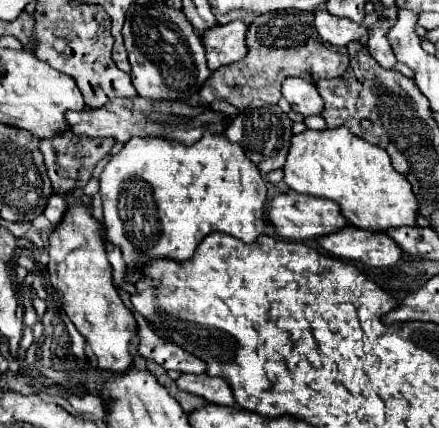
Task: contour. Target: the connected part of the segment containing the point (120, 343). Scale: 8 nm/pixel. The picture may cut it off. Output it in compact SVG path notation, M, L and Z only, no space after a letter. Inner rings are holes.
M66 194L66 202L68 212L62 224L58 224L50 234L50 284L62 296L64 312L90 344L98 368L126 372L134 364L132 356L128 354L128 344L130 338L138 332L136 320L122 304L112 284L112 266L100 236L100 222L88 212L86 206L76 204L74 194Z

